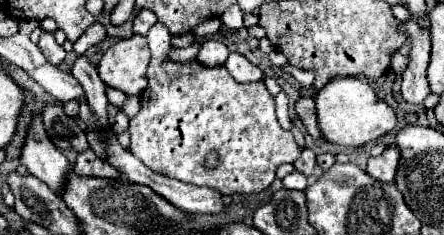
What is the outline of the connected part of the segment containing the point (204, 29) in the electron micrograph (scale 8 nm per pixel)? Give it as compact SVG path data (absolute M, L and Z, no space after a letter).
M212 19L212 21L200 23L192 33L198 35L198 37L212 37L212 35L216 35L220 31L220 27L222 27L222 21L220 19Z

